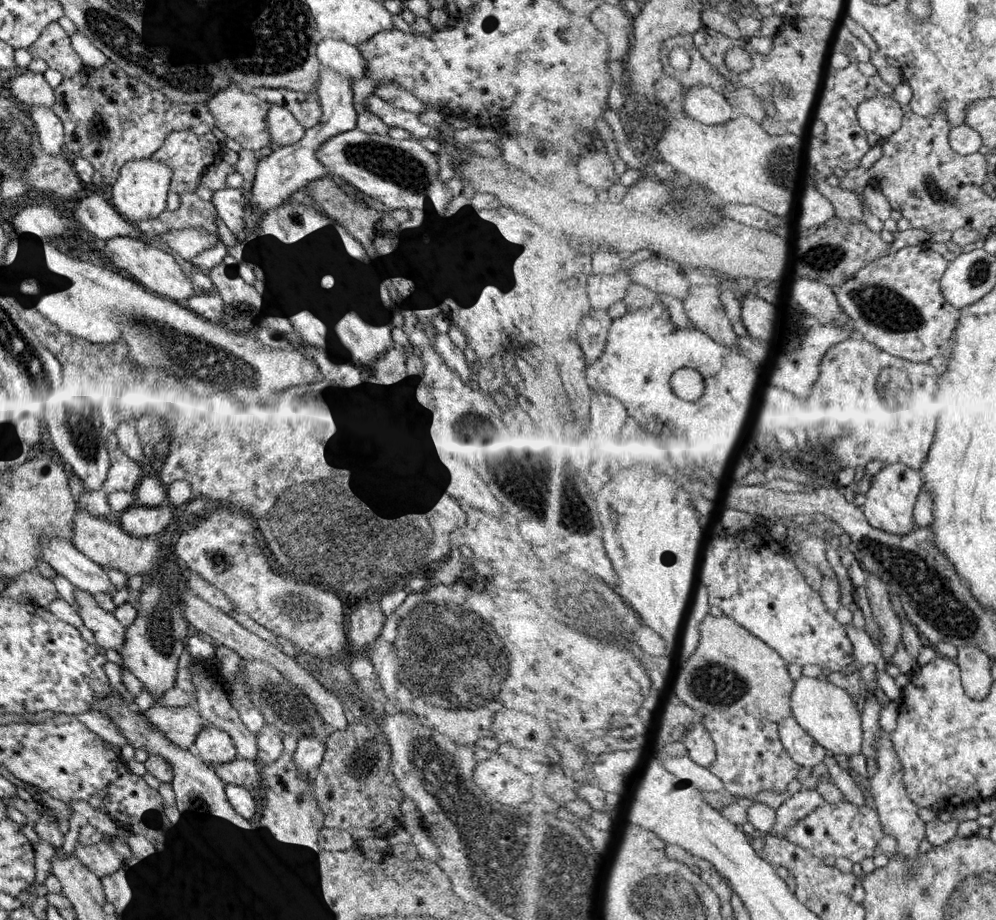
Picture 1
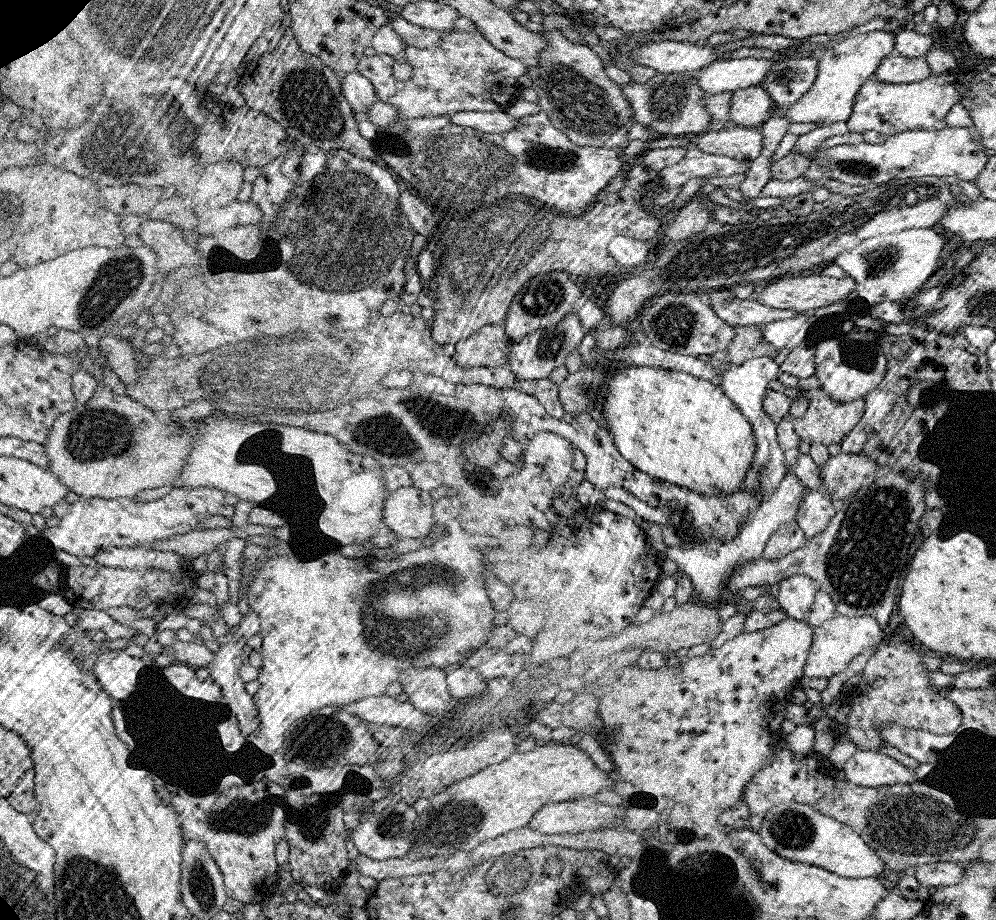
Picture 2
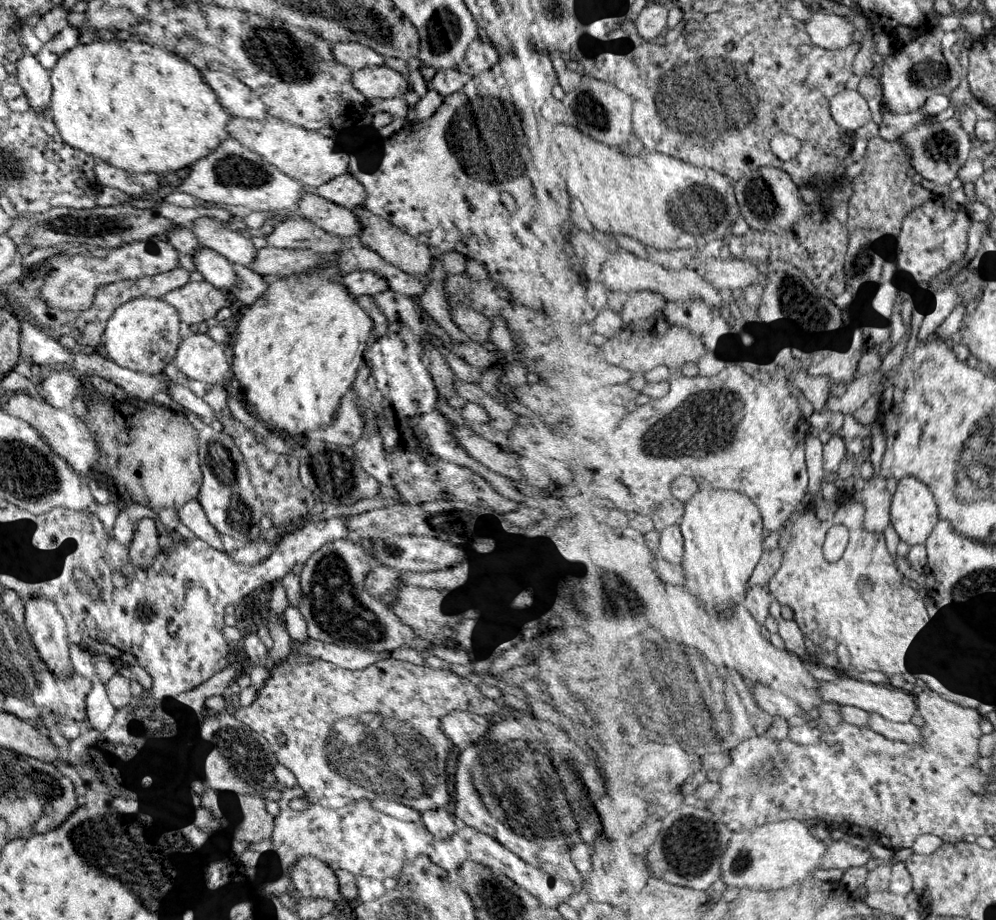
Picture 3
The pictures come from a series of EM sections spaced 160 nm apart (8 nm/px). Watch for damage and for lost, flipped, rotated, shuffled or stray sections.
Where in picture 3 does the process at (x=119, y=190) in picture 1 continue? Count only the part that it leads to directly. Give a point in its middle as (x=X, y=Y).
(x=142, y=335)

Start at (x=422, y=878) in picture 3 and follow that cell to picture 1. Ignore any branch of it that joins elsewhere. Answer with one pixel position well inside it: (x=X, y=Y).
(x=290, y=823)

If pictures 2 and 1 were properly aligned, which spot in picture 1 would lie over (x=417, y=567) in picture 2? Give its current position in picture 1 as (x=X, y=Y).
(x=636, y=394)

